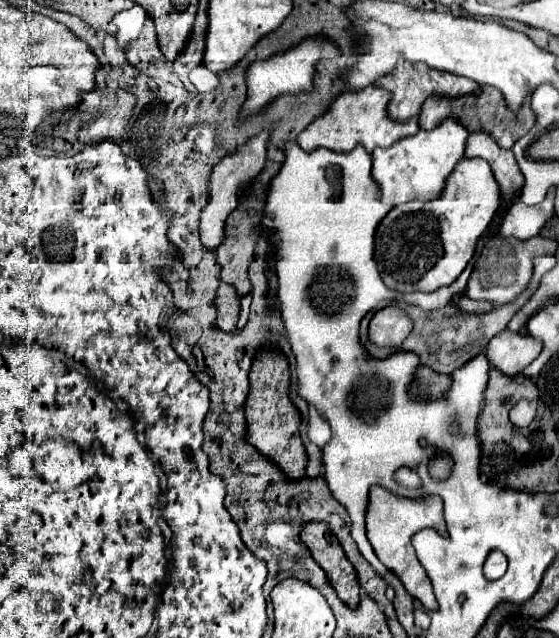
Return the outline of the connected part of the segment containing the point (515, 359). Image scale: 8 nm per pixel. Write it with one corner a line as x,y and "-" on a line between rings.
503,330
487,346
487,358
493,368
501,370
507,376
523,372
541,352
543,342
531,338
529,334

